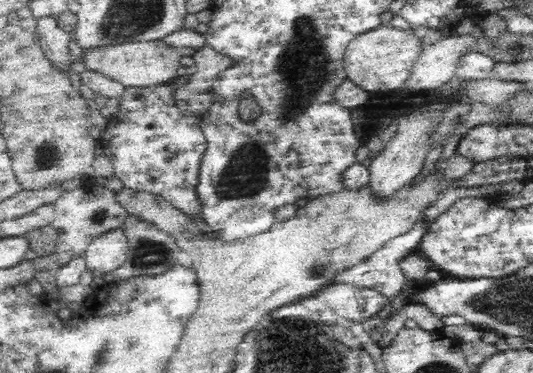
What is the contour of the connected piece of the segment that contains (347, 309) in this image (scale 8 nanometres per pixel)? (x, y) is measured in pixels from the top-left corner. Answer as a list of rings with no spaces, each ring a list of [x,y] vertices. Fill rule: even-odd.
[[[347,283],[331,284],[314,296],[325,301],[339,317],[345,317],[345,321],[351,319],[351,322],[363,323],[386,305],[385,297],[379,291]]]

